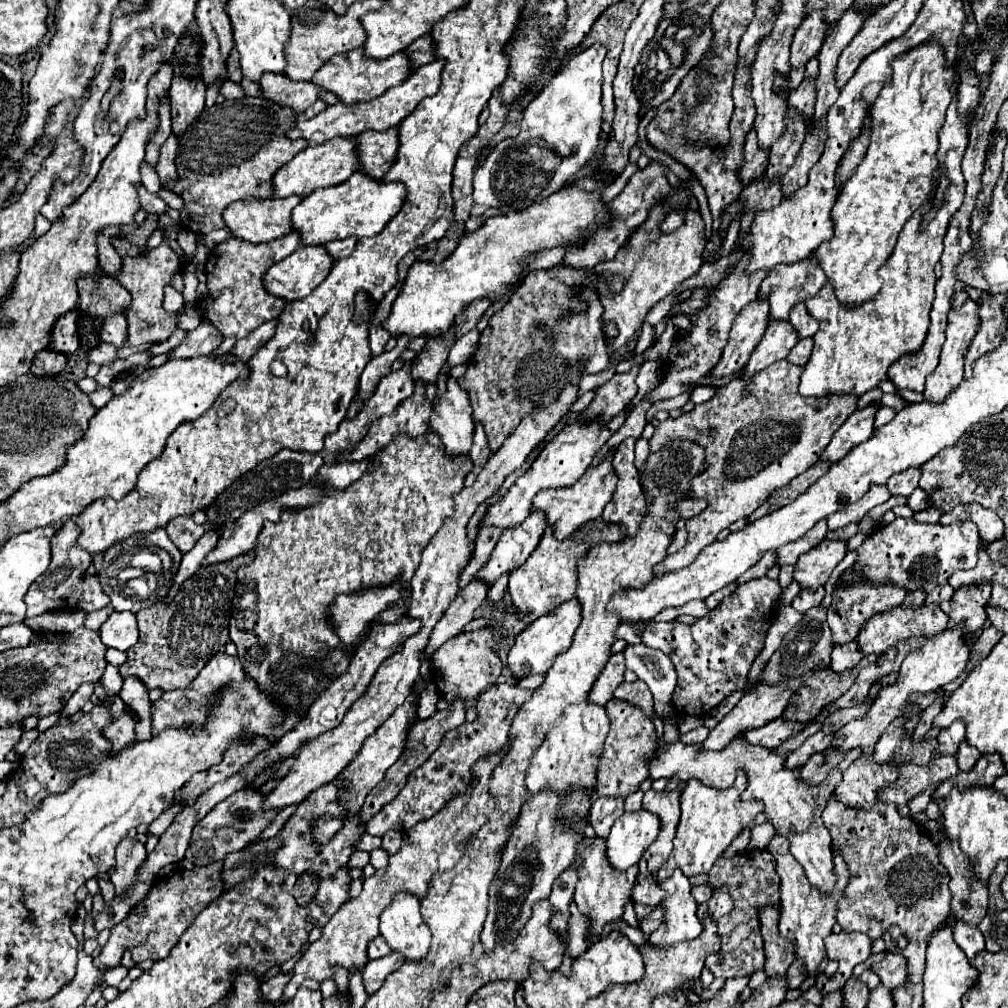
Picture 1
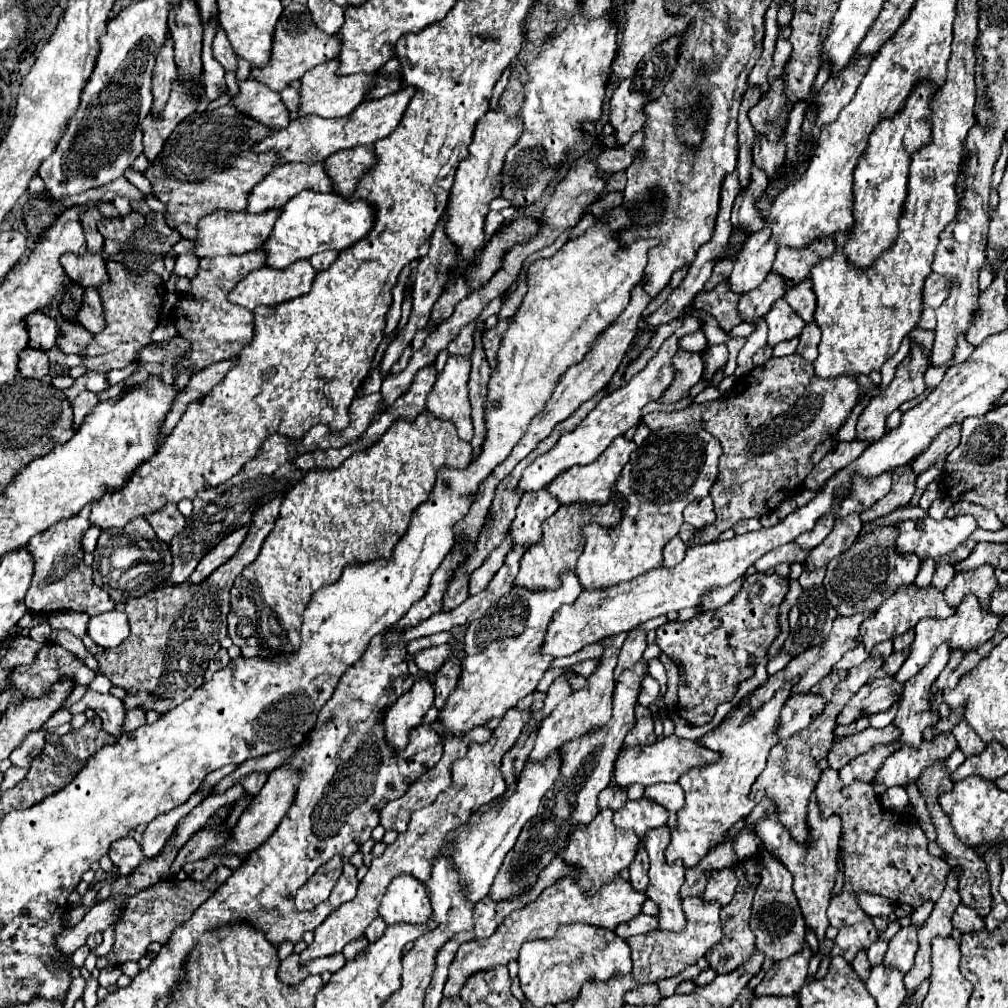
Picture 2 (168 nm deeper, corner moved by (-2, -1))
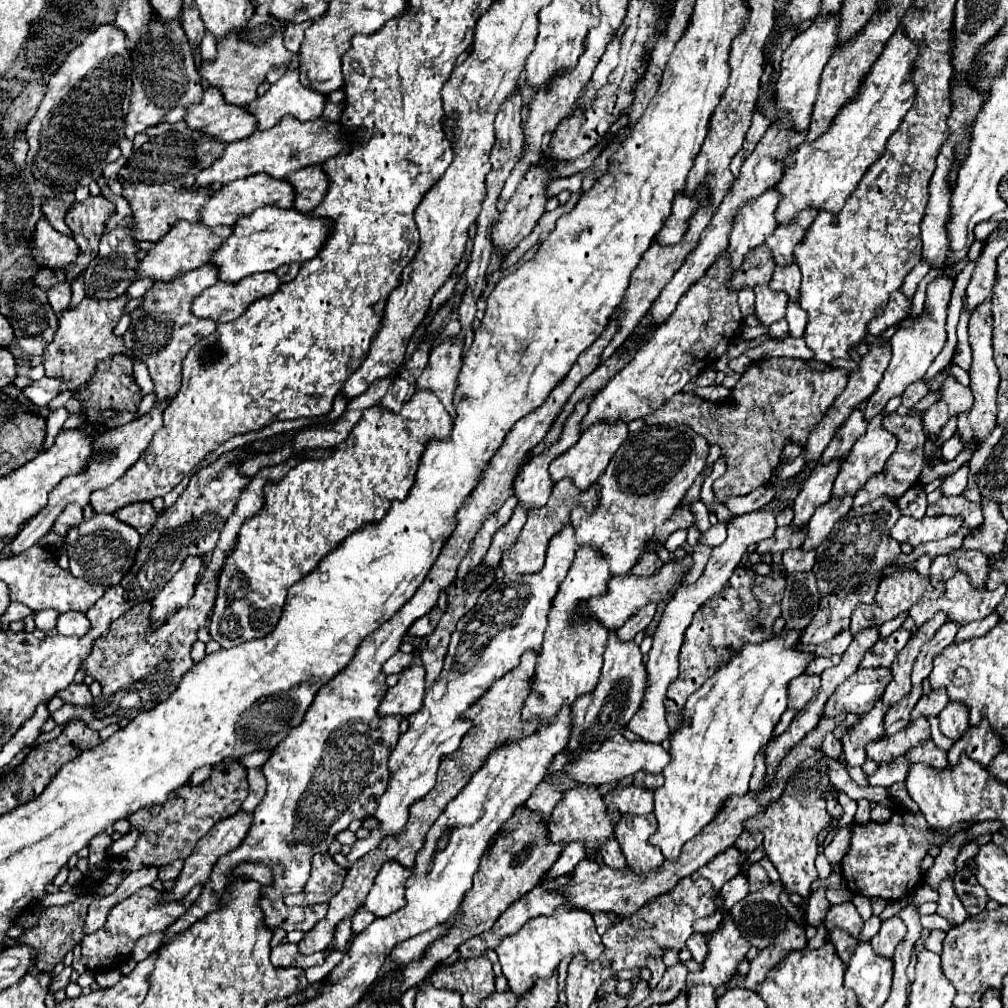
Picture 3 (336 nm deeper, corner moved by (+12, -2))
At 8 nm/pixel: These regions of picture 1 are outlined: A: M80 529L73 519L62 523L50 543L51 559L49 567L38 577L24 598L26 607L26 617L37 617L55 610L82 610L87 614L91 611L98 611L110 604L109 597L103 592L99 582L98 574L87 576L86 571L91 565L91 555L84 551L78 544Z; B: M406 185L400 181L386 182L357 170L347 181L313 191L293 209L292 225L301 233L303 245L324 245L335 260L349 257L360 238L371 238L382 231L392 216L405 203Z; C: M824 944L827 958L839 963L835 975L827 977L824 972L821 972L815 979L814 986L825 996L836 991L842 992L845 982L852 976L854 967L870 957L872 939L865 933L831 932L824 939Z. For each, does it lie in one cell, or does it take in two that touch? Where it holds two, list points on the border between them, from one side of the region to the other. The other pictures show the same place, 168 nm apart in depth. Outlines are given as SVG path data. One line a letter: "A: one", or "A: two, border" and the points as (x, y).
A: one
B: two, border (359, 238), (352, 235), (324, 243)
C: one

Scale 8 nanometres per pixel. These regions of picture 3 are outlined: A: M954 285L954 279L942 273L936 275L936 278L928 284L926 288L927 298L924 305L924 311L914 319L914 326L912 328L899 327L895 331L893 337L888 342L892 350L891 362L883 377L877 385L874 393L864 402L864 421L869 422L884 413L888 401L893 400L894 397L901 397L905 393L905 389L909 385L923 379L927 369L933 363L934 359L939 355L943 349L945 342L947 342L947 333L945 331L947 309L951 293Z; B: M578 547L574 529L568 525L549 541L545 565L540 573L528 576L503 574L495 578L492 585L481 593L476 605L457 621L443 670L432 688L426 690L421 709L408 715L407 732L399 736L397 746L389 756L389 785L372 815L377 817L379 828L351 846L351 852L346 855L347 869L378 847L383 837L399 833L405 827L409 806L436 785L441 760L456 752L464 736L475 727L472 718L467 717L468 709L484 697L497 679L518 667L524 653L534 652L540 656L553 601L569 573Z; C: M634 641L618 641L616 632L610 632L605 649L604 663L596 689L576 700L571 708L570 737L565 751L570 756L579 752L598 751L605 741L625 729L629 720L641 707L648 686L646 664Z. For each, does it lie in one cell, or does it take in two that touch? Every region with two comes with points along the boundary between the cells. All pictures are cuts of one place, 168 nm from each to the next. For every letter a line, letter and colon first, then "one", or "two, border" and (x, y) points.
A: one
B: one
C: one

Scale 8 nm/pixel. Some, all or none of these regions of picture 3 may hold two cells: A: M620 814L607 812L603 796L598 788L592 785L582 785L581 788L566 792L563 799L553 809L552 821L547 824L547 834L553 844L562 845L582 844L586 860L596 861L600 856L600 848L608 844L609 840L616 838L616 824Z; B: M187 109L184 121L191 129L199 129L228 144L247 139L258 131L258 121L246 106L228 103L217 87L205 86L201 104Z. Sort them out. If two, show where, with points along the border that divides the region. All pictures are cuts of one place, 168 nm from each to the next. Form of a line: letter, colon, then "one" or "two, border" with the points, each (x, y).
A: one
B: one

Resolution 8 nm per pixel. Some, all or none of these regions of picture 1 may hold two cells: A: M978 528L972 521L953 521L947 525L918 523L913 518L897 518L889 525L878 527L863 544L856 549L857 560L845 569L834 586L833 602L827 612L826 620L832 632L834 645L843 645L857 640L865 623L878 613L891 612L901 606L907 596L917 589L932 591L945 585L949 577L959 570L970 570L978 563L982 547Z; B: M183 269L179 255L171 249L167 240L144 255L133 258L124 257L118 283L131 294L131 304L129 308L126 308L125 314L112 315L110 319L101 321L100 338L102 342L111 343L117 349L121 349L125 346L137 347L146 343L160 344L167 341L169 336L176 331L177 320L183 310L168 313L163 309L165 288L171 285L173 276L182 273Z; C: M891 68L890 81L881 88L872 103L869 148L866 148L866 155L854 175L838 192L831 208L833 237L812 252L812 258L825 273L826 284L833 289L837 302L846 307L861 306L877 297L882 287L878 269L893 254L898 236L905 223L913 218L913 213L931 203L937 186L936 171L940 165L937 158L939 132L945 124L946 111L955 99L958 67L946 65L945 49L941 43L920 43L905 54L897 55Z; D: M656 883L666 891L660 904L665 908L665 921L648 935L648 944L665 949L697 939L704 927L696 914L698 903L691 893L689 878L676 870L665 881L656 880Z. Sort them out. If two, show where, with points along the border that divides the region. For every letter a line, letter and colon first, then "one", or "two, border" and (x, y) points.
A: two, border (837, 583), (843, 585), (866, 583), (871, 586), (892, 583), (898, 584), (906, 592)
B: two, border (125, 314), (127, 330), (127, 345)
C: one
D: one

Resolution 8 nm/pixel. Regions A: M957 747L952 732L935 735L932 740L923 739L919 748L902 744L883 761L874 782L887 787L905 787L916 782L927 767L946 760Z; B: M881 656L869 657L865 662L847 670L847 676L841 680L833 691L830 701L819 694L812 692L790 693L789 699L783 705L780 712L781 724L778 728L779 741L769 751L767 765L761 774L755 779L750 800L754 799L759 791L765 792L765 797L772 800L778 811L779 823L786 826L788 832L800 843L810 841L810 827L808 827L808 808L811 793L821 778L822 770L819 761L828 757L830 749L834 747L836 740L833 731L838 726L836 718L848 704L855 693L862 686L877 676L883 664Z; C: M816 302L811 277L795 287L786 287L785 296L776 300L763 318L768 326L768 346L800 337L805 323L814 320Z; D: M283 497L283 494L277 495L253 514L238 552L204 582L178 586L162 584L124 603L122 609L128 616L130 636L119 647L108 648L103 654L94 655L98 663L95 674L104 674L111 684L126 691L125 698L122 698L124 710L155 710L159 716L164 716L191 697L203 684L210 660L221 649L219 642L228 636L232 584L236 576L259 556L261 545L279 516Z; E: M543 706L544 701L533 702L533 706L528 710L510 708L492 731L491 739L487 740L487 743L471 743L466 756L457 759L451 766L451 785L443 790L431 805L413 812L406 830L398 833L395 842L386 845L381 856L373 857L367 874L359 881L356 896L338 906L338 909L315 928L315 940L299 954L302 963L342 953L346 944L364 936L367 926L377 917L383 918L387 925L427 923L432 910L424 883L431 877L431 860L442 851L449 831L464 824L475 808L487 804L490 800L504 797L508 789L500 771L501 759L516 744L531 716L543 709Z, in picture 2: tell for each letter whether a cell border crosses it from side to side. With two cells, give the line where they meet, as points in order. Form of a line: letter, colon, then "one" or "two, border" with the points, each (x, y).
A: one
B: two, border (827, 701), (821, 711), (805, 727), (780, 741)
C: two, border (784, 297), (789, 306), (804, 323)
D: one
E: two, border (423, 883), (406, 873), (397, 875), (386, 886), (380, 899), (377, 908), (379, 916)

